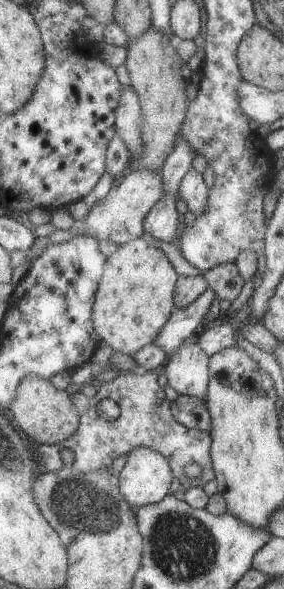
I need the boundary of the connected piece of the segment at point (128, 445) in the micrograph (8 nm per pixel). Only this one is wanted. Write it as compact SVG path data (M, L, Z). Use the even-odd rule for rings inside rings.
M158 370L149 371L146 375L141 372L117 373L116 380L113 382L105 383L102 380L102 386L93 397L84 396L77 387L72 389L74 404L81 414L80 428L77 433L58 444L38 445L43 471L58 472L64 466L62 450L68 450L68 448L73 452L73 467L77 471L91 473L95 470L112 469L118 457L129 455L138 447L147 446L158 449L170 459L174 474L185 490L214 483L217 476L211 453L213 445L211 433L188 428L174 418L171 402L166 398L164 387L158 384L158 375ZM104 398L111 398L118 404L120 415L117 419L104 420L98 414L98 404ZM192 462L202 467L201 476L188 478L186 466Z

